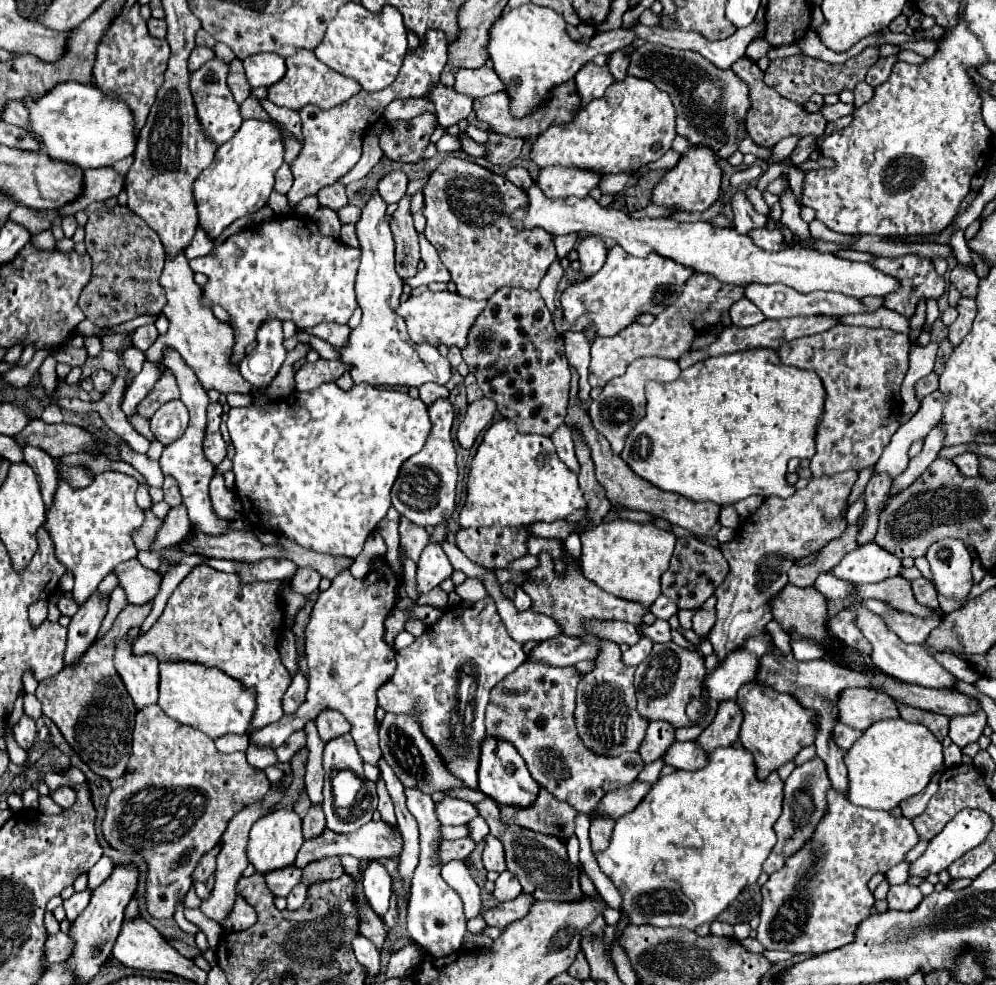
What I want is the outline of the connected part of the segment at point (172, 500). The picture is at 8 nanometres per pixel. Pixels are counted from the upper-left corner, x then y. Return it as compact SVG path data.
M166 477L164 479L164 501L170 505L170 507L176 507L176 505L180 505L182 503L182 499L180 499L180 491L178 491L178 485L176 485L176 479L174 477Z

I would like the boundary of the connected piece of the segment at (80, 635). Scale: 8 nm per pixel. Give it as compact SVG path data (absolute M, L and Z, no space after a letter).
M96 591L88 601L84 601L84 605L80 605L78 613L72 617L68 625L68 645L64 655L66 665L76 663L80 655L84 655L88 645L92 645L92 641L96 639L96 633L108 613L108 601L110 595L104 597L100 595L100 591Z

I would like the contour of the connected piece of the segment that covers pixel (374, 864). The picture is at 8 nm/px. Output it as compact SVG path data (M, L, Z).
M370 861L366 867L366 873L362 875L362 885L364 885L364 893L366 899L370 903L370 907L384 917L384 913L388 911L388 901L390 901L390 889L392 889L392 877L386 871L386 867L378 861Z

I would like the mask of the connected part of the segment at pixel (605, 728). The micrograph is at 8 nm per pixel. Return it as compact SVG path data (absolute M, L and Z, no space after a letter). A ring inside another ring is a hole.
M600 637L596 639L600 643L600 649L598 657L594 659L594 669L580 677L576 693L576 729L578 737L584 741L588 749L592 749L592 753L616 757L640 749L650 721L644 721L644 717L636 713L636 687L634 687L636 667L628 667L622 663L620 645L608 639Z

